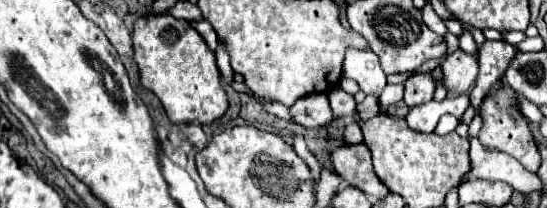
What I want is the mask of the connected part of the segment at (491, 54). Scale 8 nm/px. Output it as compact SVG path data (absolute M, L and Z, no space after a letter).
M485 41L479 47L479 77L475 81L475 87L471 91L471 103L475 111L479 111L479 105L483 97L499 85L501 77L505 75L505 69L509 69L511 59L515 57L515 47L505 41Z

